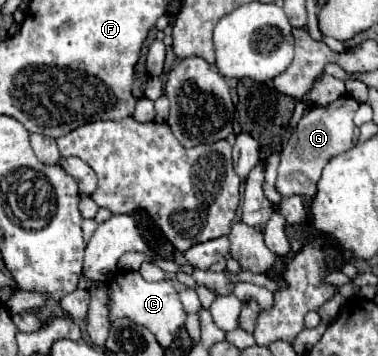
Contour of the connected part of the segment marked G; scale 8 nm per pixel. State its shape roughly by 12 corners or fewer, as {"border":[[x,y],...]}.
{"border":[[356,99],[312,107],[282,149],[276,191],[314,197],[354,145]]}

